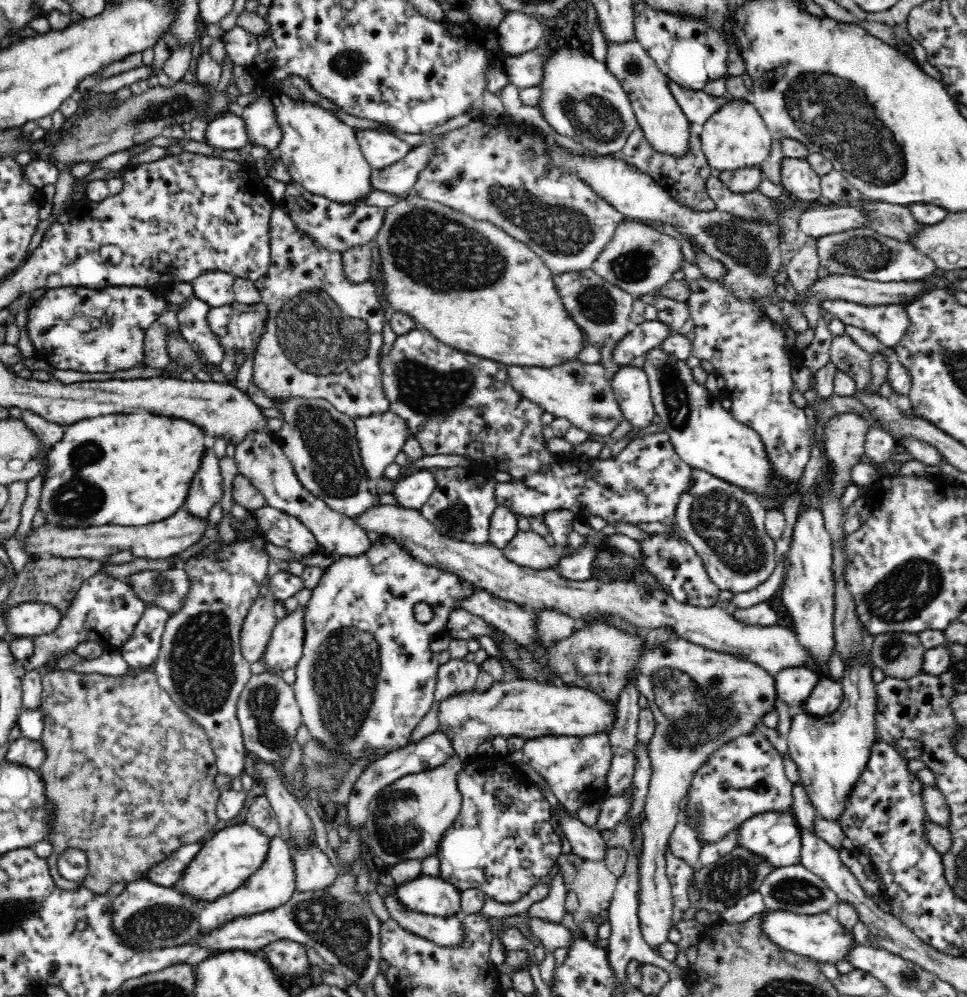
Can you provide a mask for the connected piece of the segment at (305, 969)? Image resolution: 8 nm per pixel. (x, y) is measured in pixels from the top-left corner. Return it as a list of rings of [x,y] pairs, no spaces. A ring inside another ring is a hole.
[[[278,940],[266,946],[265,951],[271,967],[284,975],[297,978],[311,972],[308,950],[299,942]]]

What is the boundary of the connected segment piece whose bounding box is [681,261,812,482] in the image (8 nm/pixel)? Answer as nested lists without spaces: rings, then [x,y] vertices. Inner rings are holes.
[[[684,261],[681,270],[684,273],[684,282],[690,289],[688,308],[696,334],[695,341],[691,344],[691,355],[712,362],[715,372],[720,375],[720,378],[724,378],[725,388],[727,388],[725,396],[732,400],[729,411],[735,419],[752,427],[762,437],[777,476],[783,478],[785,482],[799,482],[811,457],[812,436],[804,406],[796,405],[791,399],[795,386],[790,377],[790,370],[802,364],[801,347],[803,345],[797,347],[791,358],[785,357],[782,351],[784,331],[779,330],[775,324],[771,324],[769,318],[764,318],[757,306],[753,306],[751,302],[741,302],[733,298],[718,280],[711,283],[706,281],[697,265]]]

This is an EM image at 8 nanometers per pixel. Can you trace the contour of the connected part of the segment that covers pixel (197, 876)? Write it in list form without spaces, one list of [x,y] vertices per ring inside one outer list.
[[[230,823],[225,828],[212,832],[200,842],[200,850],[181,870],[181,875],[171,884],[171,889],[181,896],[191,898],[193,902],[214,904],[222,896],[238,890],[264,860],[267,853],[269,837],[257,828],[244,824]]]

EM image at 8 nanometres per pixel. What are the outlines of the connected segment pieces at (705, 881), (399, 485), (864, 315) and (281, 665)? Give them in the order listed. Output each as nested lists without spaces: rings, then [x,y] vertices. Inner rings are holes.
[[[734,847],[730,852],[723,854],[716,862],[708,866],[698,866],[693,869],[689,886],[698,895],[696,906],[698,911],[707,914],[722,914],[726,908],[732,906],[737,900],[759,890],[762,879],[772,872],[773,866],[764,862],[745,848]]]
[[[421,470],[394,481],[392,496],[394,497],[395,506],[420,510],[434,492],[436,480],[434,480],[433,470]]]
[[[826,300],[818,303],[837,316],[845,325],[864,329],[886,348],[895,348],[910,328],[906,305],[901,303],[861,305],[848,300]]]
[[[297,608],[277,622],[261,658],[264,672],[280,675],[290,668],[295,668],[302,656],[303,612],[304,608]]]

